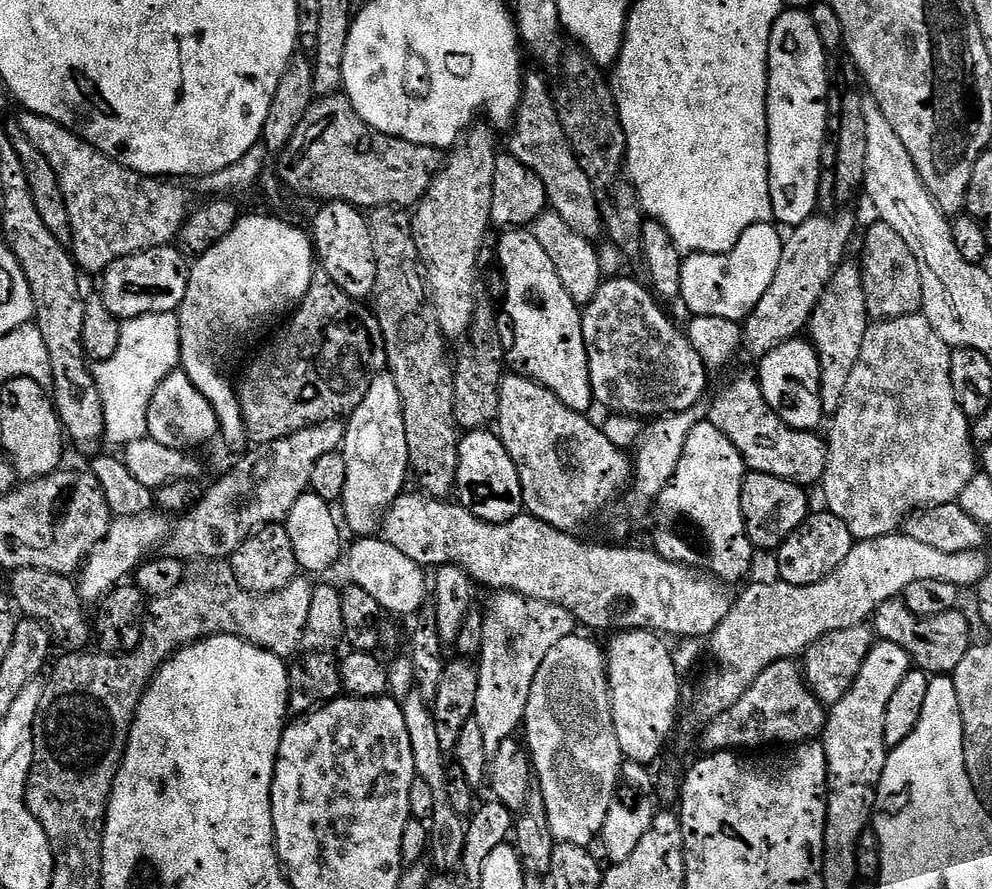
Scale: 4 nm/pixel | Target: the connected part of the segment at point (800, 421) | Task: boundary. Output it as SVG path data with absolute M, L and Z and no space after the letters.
M797 338L770 350L759 361L758 383L770 410L800 432L819 429L820 419L826 416L820 397L820 359L807 339Z

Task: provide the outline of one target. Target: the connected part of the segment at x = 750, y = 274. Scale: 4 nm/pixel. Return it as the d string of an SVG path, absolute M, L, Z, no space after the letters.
M772 222L755 224L738 238L736 245L728 252L685 255L682 260L680 300L689 308L691 315L745 321L774 282L785 239L779 230Z

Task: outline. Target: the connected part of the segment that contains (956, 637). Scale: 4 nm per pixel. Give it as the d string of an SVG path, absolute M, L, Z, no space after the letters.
M897 598L878 605L875 616L871 617L870 627L880 640L894 642L894 646L902 646L902 650L906 650L906 654L919 671L932 676L942 676L951 673L957 660L966 658L966 654L974 646L972 624L962 612L957 610L937 616L920 617L914 614L914 610L910 610L910 606L906 606L903 598Z

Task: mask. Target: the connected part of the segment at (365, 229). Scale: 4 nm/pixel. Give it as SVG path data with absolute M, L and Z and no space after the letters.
M328 202L321 208L324 209L312 220L310 235L323 275L348 296L361 302L367 301L375 293L378 278L376 242L369 217L352 204Z

